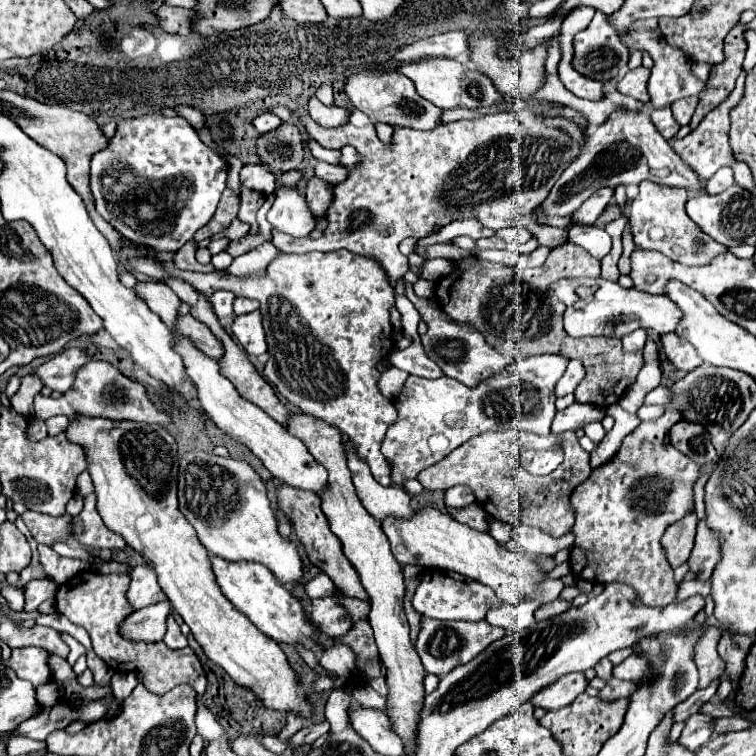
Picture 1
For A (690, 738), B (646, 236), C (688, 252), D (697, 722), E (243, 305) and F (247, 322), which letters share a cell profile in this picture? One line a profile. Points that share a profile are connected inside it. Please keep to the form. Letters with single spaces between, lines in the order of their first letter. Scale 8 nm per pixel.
A D
B C
E
F

